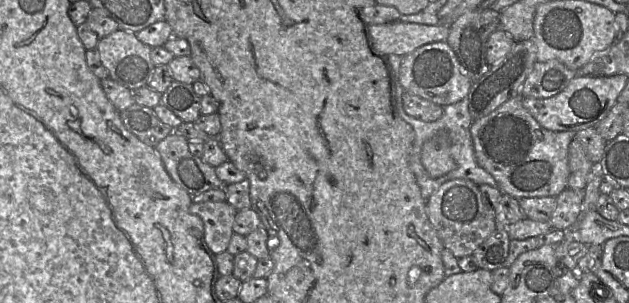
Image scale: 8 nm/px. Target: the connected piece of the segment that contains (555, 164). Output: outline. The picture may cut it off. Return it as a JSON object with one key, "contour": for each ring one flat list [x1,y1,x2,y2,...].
{"contour":[[522,96,507,100,470,127,476,161,490,173,497,187,517,199,557,197,568,188,569,146,574,131,552,131,542,127,522,105]]}

